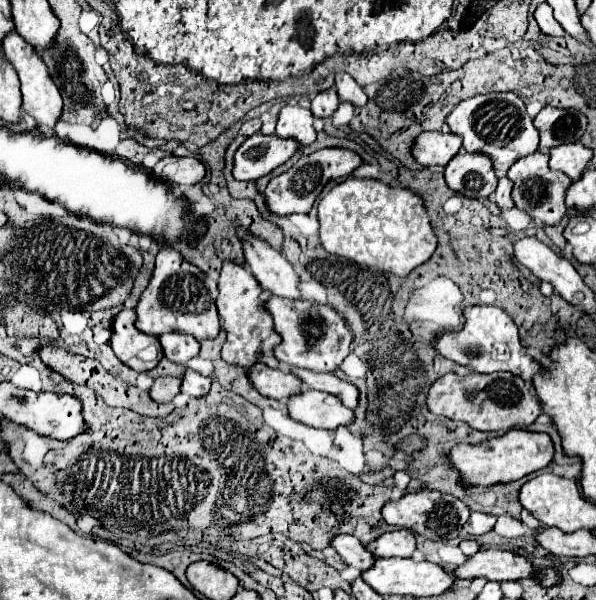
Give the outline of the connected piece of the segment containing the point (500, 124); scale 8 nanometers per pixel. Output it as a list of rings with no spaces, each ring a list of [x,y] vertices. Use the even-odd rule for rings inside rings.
[[[492,92],[468,98],[450,112],[446,122],[450,132],[464,138],[464,150],[488,154],[498,174],[504,174],[518,158],[528,156],[538,148],[538,132],[532,118],[526,114],[524,102],[514,92]]]

